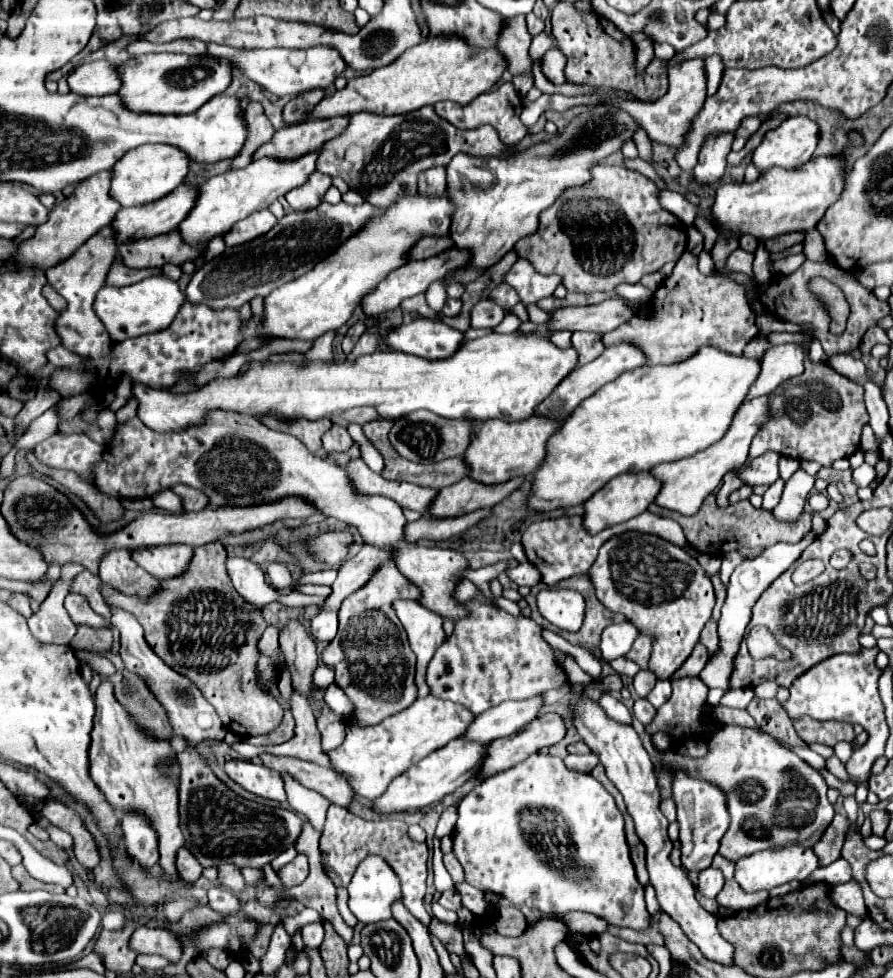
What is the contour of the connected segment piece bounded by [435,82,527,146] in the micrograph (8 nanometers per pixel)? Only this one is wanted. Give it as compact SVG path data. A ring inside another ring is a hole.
M503 82L501 86L497 86L495 90L489 90L489 92L483 92L481 96L477 96L473 102L469 102L467 106L459 106L459 104L449 104L449 102L441 102L441 104L435 104L435 112L447 120L449 124L453 124L455 128L479 128L483 124L489 124L497 130L501 142L509 144L509 146L515 146L519 144L525 134L527 134L527 128L523 126L521 122L521 108L523 108L523 100L521 96L515 92L513 84L511 82Z

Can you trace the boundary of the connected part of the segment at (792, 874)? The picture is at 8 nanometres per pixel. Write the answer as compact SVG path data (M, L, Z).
M795 844L795 846L785 846L785 848L761 850L761 852L747 856L745 860L739 860L737 868L735 868L735 880L741 884L741 888L745 892L771 890L771 888L787 884L791 880L805 880L815 868L819 868L815 852L811 848Z

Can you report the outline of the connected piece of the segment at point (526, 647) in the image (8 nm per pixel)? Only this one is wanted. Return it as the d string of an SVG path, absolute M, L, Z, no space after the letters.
M469 600L465 606L471 612L469 618L455 622L453 634L437 648L427 666L427 684L433 696L461 704L479 716L505 700L527 700L565 686L567 676L541 638L541 626L531 618L515 618L477 600Z

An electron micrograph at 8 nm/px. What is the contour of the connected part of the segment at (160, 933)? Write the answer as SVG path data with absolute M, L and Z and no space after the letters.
M147 926L135 928L129 946L137 954L159 954L169 962L177 962L181 958L179 940L163 928L147 928Z

